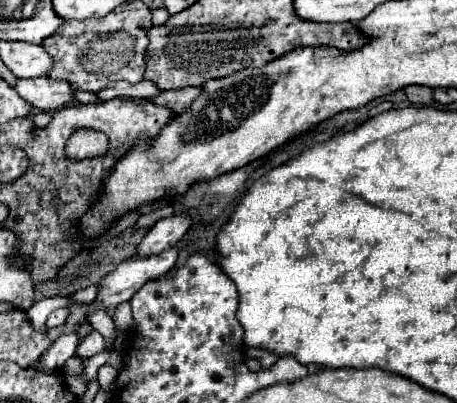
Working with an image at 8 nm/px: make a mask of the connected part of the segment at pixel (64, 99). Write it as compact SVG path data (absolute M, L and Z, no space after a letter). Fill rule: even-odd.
M48 77L20 79L16 91L22 99L32 103L42 111L58 111L74 101L74 87L64 81L54 81Z

